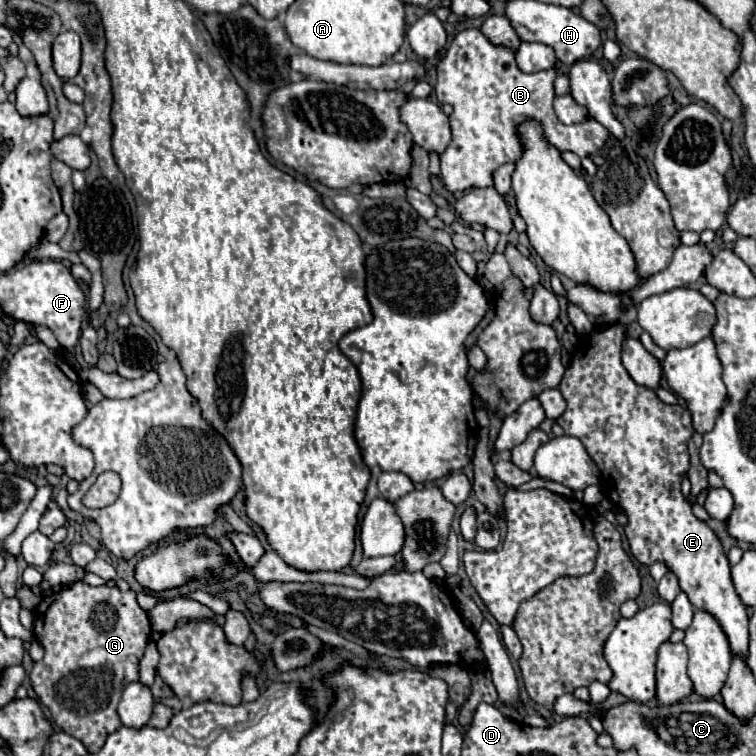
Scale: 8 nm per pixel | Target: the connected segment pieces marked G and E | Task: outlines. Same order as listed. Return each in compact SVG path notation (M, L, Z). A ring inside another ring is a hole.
M76 582L62 592L44 596L34 610L34 636L44 648L44 658L34 664L30 672L32 688L50 710L54 722L70 736L78 738L90 754L98 752L106 742L106 736L116 732L122 724L118 720L116 706L124 692L124 686L138 680L138 662L150 640L150 618L138 606L136 592L120 592L112 586L88 586Z
M612 324L604 330L594 330L582 346L576 350L570 366L566 368L566 374L560 384L560 392L564 394L568 408L558 418L558 424L564 428L568 436L576 436L588 454L594 458L596 466L600 466L602 472L602 486L610 488L610 496L616 500L616 504L626 512L628 526L626 526L626 538L630 542L630 550L638 562L650 566L658 560L666 562L668 568L678 576L680 588L688 594L694 608L704 610L716 618L722 632L728 638L732 656L748 658L748 614L742 600L738 600L738 594L734 590L732 578L730 578L730 564L726 560L726 554L722 550L720 540L716 534L706 526L706 522L698 520L692 514L690 502L680 492L680 480L688 472L688 450L686 444L690 436L694 434L690 412L686 412L680 404L664 404L652 388L636 384L626 368L620 362L620 350L622 342L626 338L626 326L624 324Z

